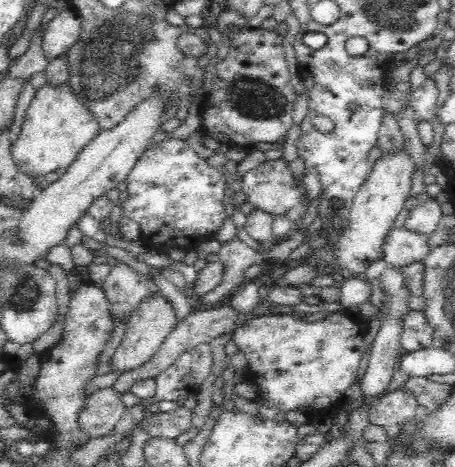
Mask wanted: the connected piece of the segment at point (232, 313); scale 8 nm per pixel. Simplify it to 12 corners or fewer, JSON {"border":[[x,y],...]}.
{"border":[[267,300],[248,312],[233,306],[192,311],[160,348],[126,370],[114,390],[155,378],[186,351],[234,334],[252,319],[278,313]]}

